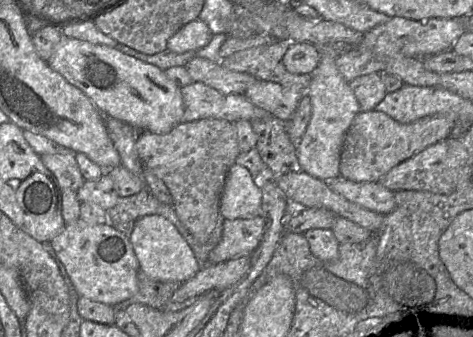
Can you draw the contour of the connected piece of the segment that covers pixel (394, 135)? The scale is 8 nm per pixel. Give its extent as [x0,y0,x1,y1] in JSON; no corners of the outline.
[340,111,454,182]

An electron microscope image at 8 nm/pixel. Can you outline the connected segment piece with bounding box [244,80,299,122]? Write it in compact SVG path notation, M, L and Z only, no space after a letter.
M256 81L246 89L244 96L283 122L291 120L299 104L280 84L268 81Z

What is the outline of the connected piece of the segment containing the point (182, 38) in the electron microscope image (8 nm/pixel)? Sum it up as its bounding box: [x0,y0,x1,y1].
[167,19,213,53]

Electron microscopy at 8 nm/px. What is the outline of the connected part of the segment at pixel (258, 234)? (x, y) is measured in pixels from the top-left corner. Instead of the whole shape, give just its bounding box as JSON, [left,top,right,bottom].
[208,216,265,264]

